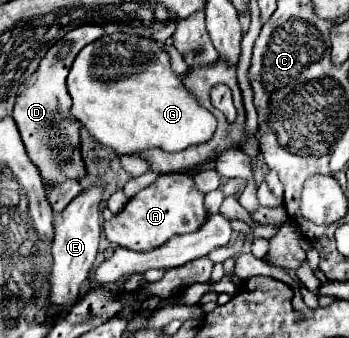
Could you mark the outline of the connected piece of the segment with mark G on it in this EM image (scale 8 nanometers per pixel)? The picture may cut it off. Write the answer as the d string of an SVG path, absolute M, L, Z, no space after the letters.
M118 32L112 38L90 42L76 56L68 92L72 96L70 114L116 154L138 154L154 146L178 152L210 140L216 130L216 118L188 94L172 72L168 54L150 38Z

